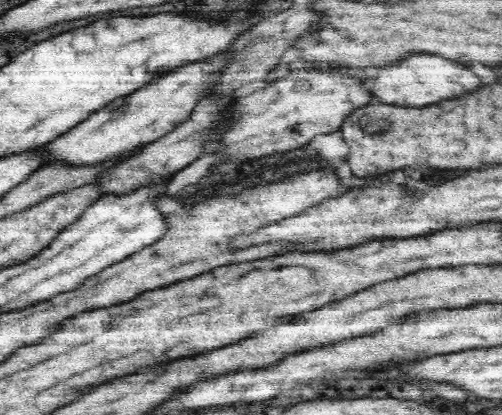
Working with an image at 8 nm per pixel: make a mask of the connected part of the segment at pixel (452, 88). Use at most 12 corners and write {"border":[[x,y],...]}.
{"border":[[440,55],[380,67],[380,103],[424,107],[482,85]]}

